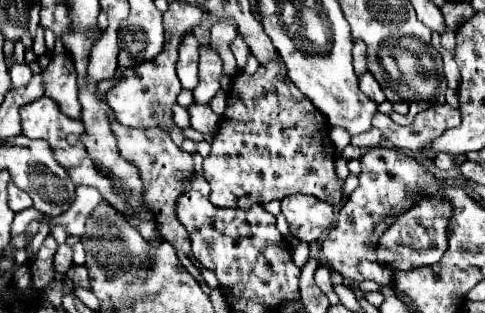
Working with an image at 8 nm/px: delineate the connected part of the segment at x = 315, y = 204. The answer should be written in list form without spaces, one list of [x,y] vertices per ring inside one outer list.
[[[290,195],[282,199],[282,213],[294,237],[316,241],[326,229],[332,227],[334,207],[312,195]]]

